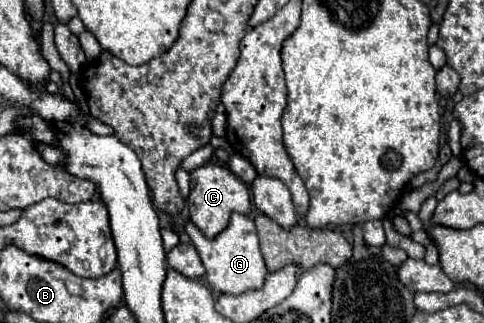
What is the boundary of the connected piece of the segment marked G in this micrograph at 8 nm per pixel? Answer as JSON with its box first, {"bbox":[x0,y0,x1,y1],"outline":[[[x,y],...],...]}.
{"bbox":[184,213,268,293],"outline":[[[232,213],[230,215],[230,223],[228,227],[218,233],[214,239],[208,239],[202,235],[202,231],[188,223],[184,227],[184,231],[190,235],[192,245],[196,247],[204,267],[206,267],[206,279],[208,285],[218,291],[218,293],[244,293],[248,289],[258,289],[264,283],[264,277],[268,273],[264,257],[260,253],[260,245],[258,245],[258,235],[256,235],[256,225],[248,215],[242,213]]]}

